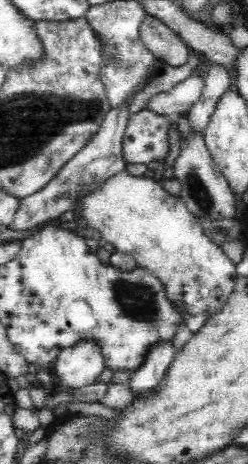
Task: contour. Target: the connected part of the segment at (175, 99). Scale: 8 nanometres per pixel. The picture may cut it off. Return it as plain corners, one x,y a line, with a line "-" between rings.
193,69
189,77
175,85
173,89
154,95
148,101
146,108
168,117
187,113
201,97
205,87
204,77
205,75
201,75
199,69

